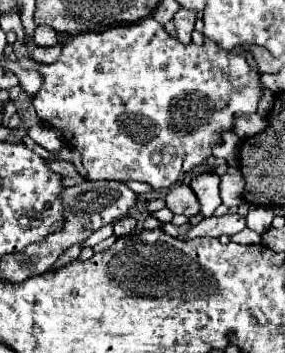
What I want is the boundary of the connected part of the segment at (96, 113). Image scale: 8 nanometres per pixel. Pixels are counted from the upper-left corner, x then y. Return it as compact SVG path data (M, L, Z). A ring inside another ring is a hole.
M147 16L147 18L143 18L139 22L133 22L133 24L123 24L123 26L109 28L105 32L83 32L83 34L77 34L71 42L63 44L61 56L59 56L59 60L55 64L41 64L41 62L35 62L33 58L27 58L27 56L17 58L17 64L21 68L27 68L27 70L37 70L43 76L43 86L33 98L33 106L37 110L37 116L45 124L57 128L61 132L61 136L75 150L79 150L79 154L83 156L83 166L87 170L87 178L89 180L121 180L121 182L137 180L137 182L151 184L155 190L175 184L179 180L179 176L183 176L191 168L195 168L201 162L205 162L209 152L213 150L213 146L221 142L221 134L233 128L235 118L241 112L245 112L245 114L247 112L257 112L259 100L265 94L265 86L261 84L259 74L253 68L247 66L243 54L231 54L231 52L225 54L217 44L203 44L203 46L189 44L189 46L183 46L175 36L165 32L165 28L159 22L155 22L151 16Z

